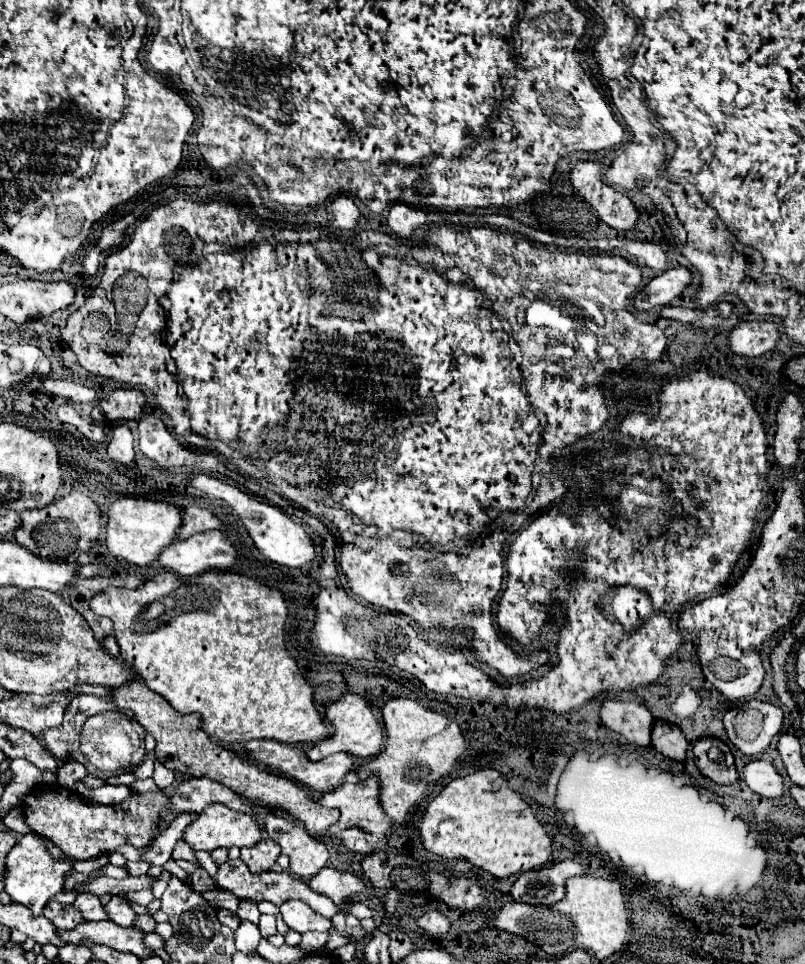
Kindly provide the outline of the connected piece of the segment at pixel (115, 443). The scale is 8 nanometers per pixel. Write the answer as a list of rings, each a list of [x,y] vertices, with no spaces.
[[[116,426],[108,442],[108,456],[118,464],[130,464],[134,460],[134,438],[128,426]]]

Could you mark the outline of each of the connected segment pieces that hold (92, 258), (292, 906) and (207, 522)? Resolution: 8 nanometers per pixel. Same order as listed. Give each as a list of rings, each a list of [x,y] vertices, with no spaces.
[[[94,250],[94,252],[90,252],[90,254],[82,260],[86,274],[96,274],[96,272],[98,272],[98,264],[100,264],[100,262],[98,262],[98,256],[100,256],[100,252]]]
[[[288,900],[286,904],[280,906],[280,914],[292,930],[302,932],[302,934],[308,930],[318,930],[318,932],[332,930],[332,922],[328,918],[320,916],[318,912],[314,912],[312,908],[308,908],[308,904],[304,904],[304,902]]]
[[[186,506],[184,508],[184,524],[180,528],[180,538],[190,538],[198,532],[214,530],[220,526],[222,526],[222,522],[210,510],[204,510],[198,506]]]

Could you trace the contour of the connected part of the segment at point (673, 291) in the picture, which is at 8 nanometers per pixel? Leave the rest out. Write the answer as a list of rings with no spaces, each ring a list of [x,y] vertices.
[[[672,268],[662,274],[658,274],[652,282],[646,284],[646,288],[636,296],[634,306],[638,310],[650,310],[654,306],[666,306],[674,298],[682,296],[682,292],[690,286],[692,272],[688,268]]]

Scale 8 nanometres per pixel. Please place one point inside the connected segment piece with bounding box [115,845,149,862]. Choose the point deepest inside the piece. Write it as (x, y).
(131, 854)

